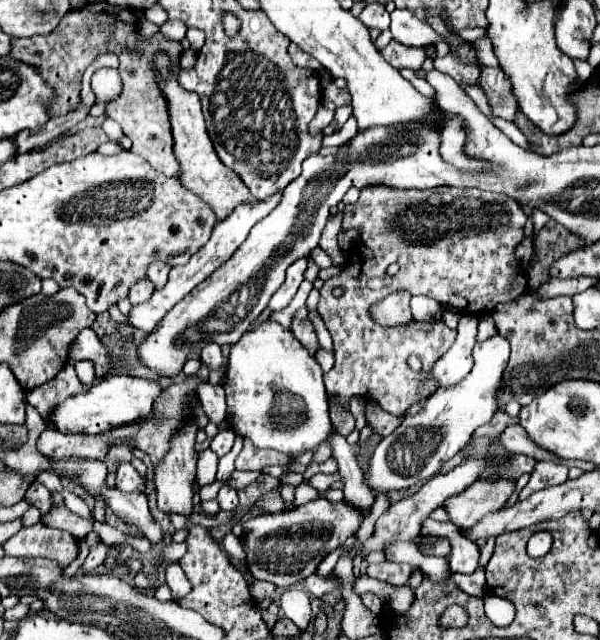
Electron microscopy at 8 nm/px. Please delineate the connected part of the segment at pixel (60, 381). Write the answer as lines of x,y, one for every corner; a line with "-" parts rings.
66,364
66,368
62,372
58,372
56,378
48,380
46,384
42,384
36,390
26,392
26,400
40,412
40,416
45,419
48,428
56,429
53,423
46,419
48,416
52,416
55,406
62,404
70,396
88,392
88,390
90,390
90,386
86,386
78,380
74,364

